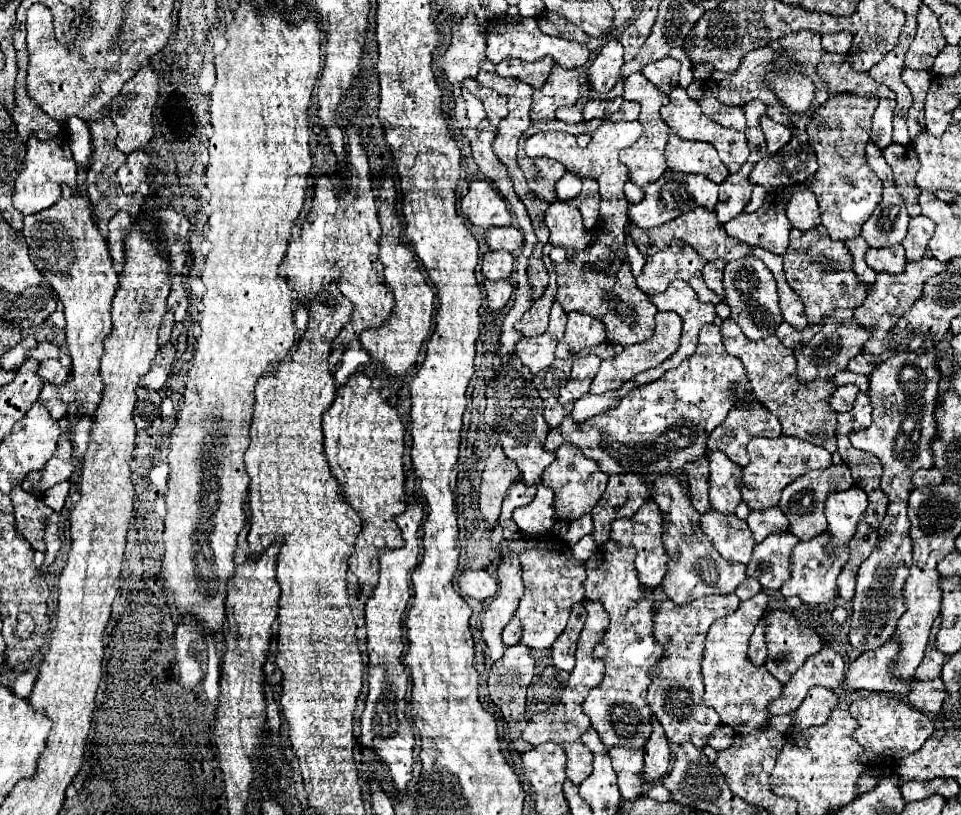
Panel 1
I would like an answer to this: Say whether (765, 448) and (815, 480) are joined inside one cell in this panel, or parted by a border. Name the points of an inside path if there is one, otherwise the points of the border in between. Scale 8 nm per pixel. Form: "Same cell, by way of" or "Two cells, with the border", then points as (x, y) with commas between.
Two cells, with the border (778, 506), (782, 491), (792, 481), (802, 477), (802, 475), (806, 475), (810, 471), (827, 469), (833, 464)

